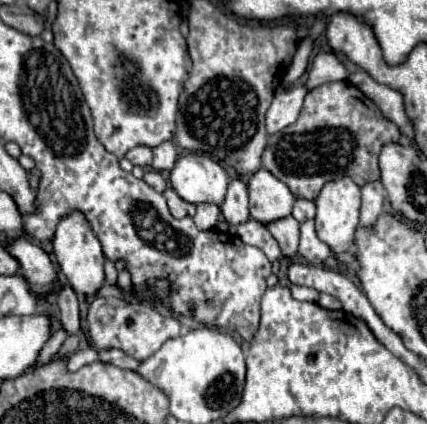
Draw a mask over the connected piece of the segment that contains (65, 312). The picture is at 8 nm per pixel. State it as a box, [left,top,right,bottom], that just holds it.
[58,284,80,334]

